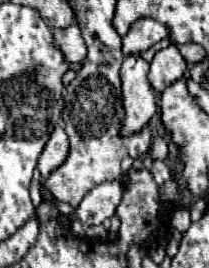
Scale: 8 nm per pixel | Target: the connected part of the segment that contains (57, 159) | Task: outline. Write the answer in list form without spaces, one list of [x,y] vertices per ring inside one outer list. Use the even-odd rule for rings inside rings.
[[[55,128],[49,142],[45,144],[45,150],[39,158],[39,172],[43,178],[47,178],[47,174],[51,174],[53,170],[57,170],[65,160],[67,160],[67,154],[69,154],[69,140],[67,140],[67,134],[63,128]]]

